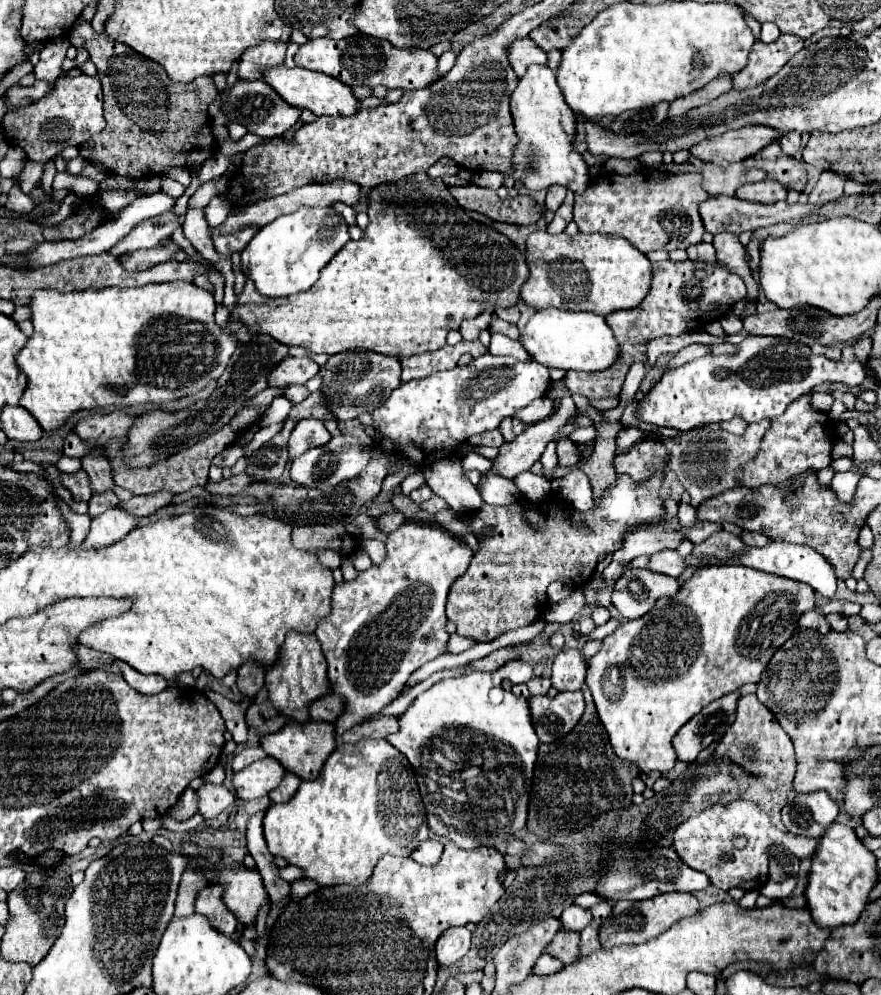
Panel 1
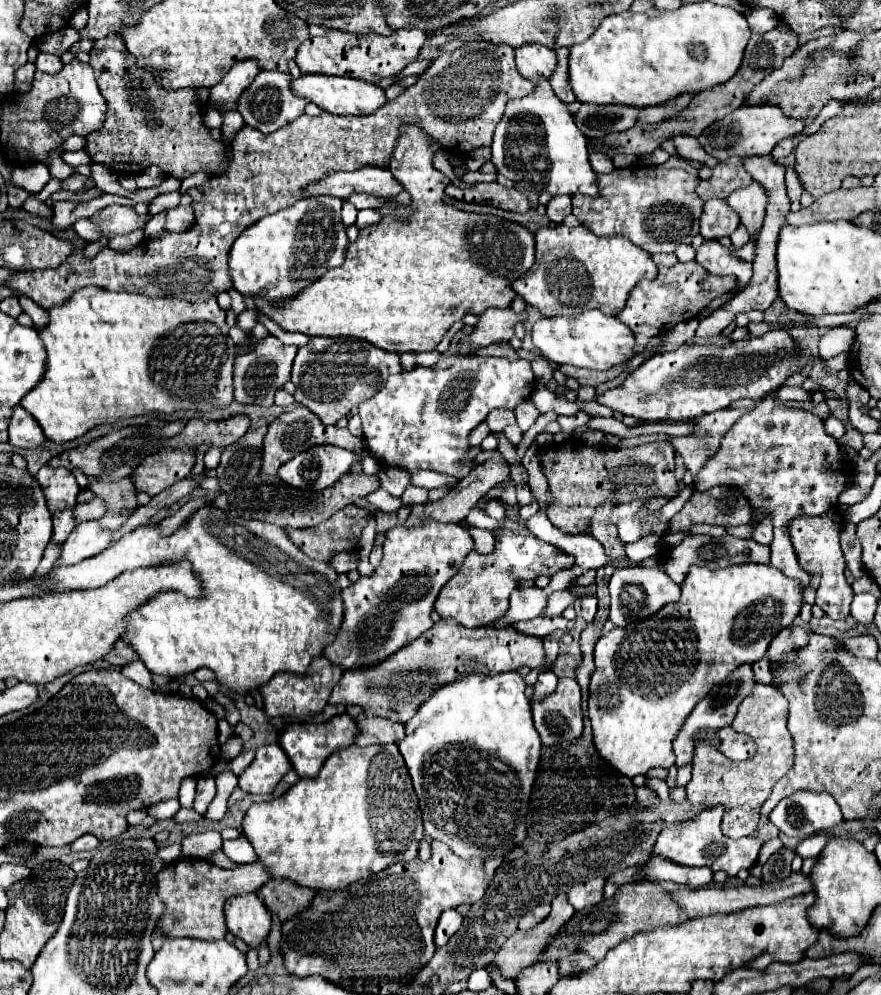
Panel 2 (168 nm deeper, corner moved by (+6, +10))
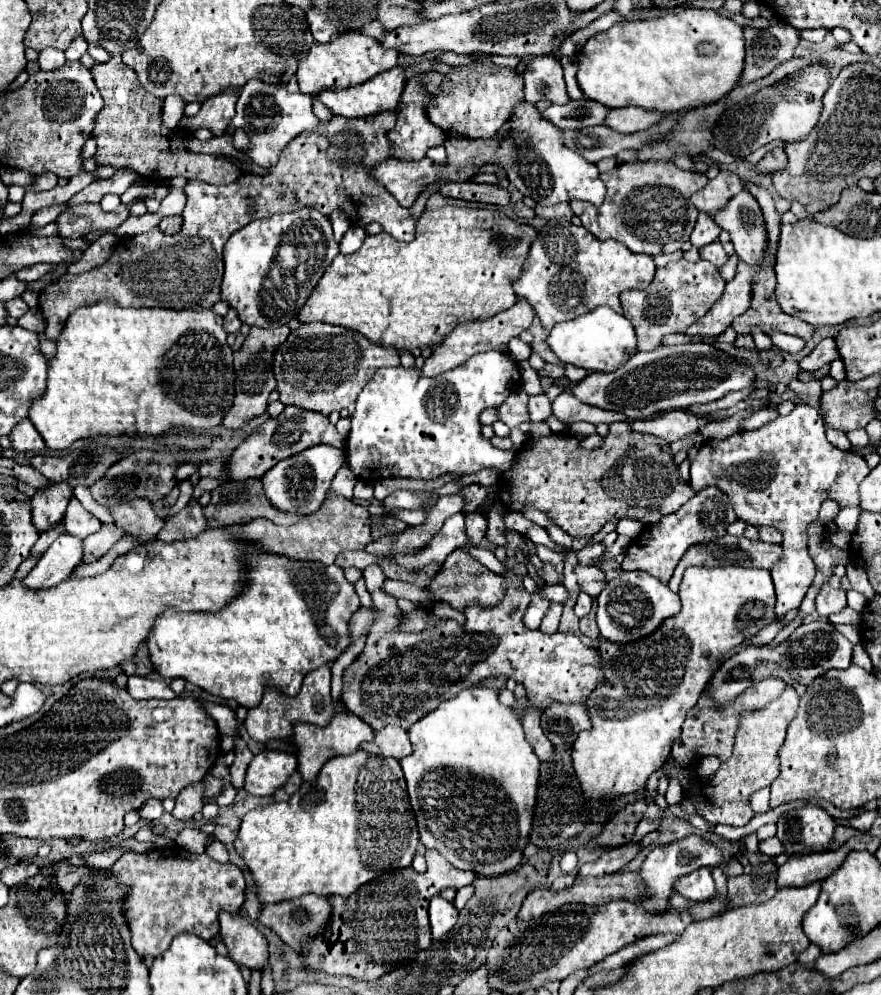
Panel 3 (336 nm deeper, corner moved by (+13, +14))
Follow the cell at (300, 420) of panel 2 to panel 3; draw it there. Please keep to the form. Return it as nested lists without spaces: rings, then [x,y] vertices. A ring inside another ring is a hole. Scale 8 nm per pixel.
[[[287,406],[277,418],[269,418],[259,430],[251,432],[239,444],[239,448],[233,452],[233,456],[229,460],[229,466],[231,466],[229,478],[231,480],[261,478],[279,460],[289,458],[293,454],[299,454],[305,448],[311,448],[311,446],[317,446],[317,444],[329,444],[329,446],[335,446],[335,448],[345,448],[345,438],[335,430],[335,426],[323,414]]]

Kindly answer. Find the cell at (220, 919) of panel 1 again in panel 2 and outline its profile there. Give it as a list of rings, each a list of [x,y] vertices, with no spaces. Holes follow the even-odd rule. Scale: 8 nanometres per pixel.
[[[178,858],[170,862],[156,874],[158,896],[164,904],[164,912],[158,918],[158,928],[168,938],[200,938],[200,940],[220,940],[226,936],[224,904],[228,898],[254,892],[270,878],[268,870],[260,862],[238,866],[234,870],[218,868],[216,864],[200,858]]]

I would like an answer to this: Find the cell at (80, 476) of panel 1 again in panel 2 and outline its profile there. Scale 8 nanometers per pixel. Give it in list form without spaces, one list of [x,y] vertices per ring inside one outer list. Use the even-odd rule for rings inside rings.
[[[42,466],[36,474],[36,480],[42,486],[50,512],[58,512],[58,510],[76,506],[76,496],[80,492],[80,488],[70,470]]]

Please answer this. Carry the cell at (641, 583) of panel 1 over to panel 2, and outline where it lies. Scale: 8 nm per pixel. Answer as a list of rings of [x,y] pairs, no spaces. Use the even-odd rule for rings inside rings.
[[[628,566],[618,568],[610,578],[610,620],[614,626],[624,628],[634,620],[646,620],[654,616],[660,608],[664,608],[670,602],[680,600],[680,586],[674,584],[664,570],[660,568],[642,568],[642,566]]]

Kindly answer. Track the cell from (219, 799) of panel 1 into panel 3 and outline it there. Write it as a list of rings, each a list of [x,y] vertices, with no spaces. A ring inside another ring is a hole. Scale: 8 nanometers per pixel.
[[[205,780],[191,784],[189,788],[185,788],[177,800],[175,800],[175,810],[171,812],[175,818],[179,820],[187,820],[193,818],[197,812],[201,812],[203,804],[205,804]]]

